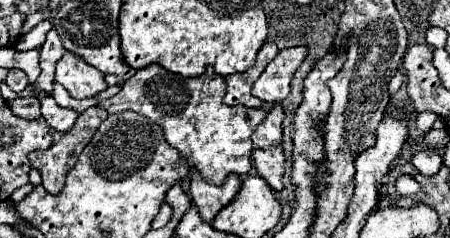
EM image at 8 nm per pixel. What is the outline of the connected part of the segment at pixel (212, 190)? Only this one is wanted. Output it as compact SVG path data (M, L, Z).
M199 173L191 175L191 199L199 207L199 213L205 221L213 221L221 207L227 207L235 199L239 187L241 187L239 175L229 175L225 185L211 185L203 181Z

